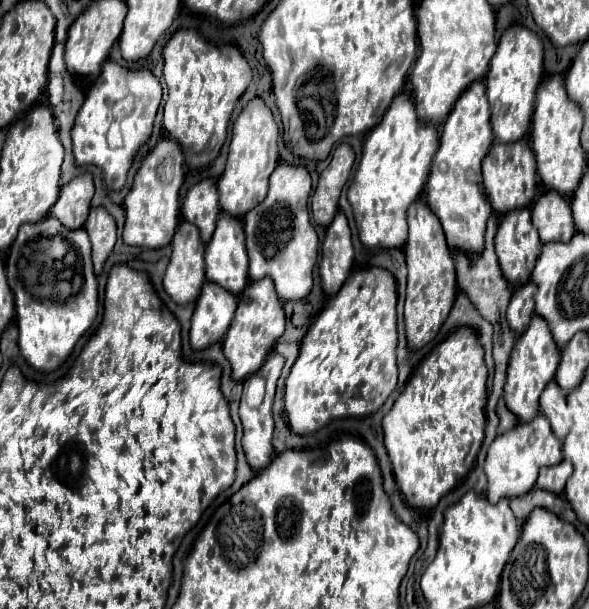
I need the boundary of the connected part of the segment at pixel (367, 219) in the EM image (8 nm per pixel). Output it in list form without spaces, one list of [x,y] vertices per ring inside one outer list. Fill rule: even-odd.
[[[397,94],[383,120],[367,136],[363,158],[349,188],[349,202],[355,212],[359,238],[369,248],[399,248],[407,240],[407,208],[423,192],[431,160],[439,146],[439,132],[433,124],[419,124],[415,102],[409,94]]]

